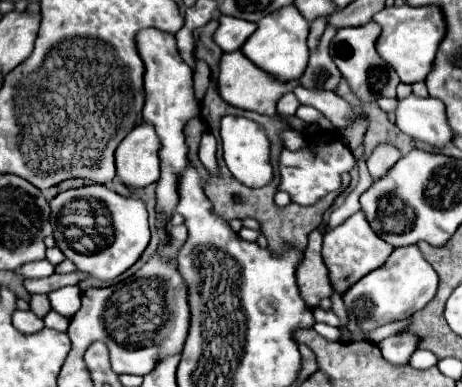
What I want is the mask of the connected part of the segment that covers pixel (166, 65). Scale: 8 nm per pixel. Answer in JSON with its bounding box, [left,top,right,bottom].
[136,28,200,220]

